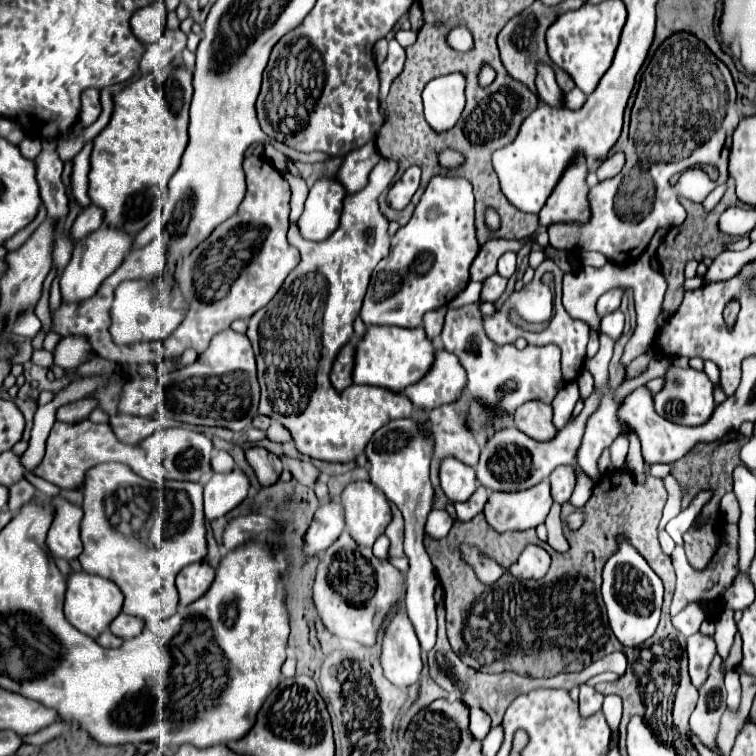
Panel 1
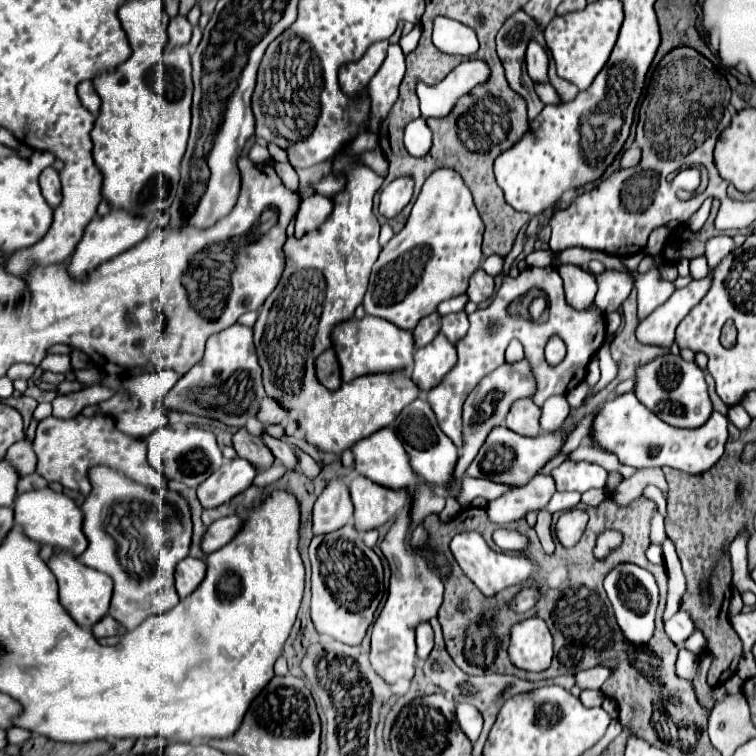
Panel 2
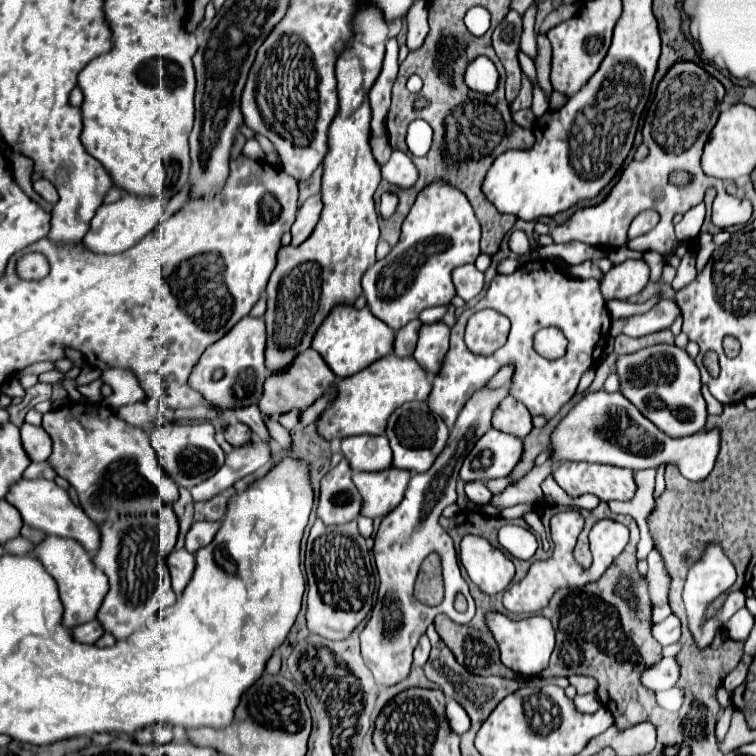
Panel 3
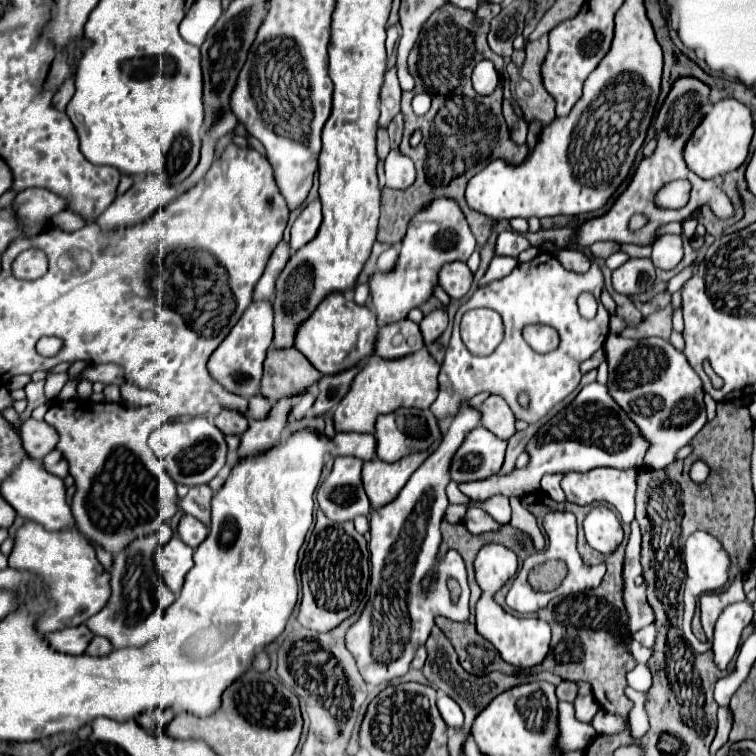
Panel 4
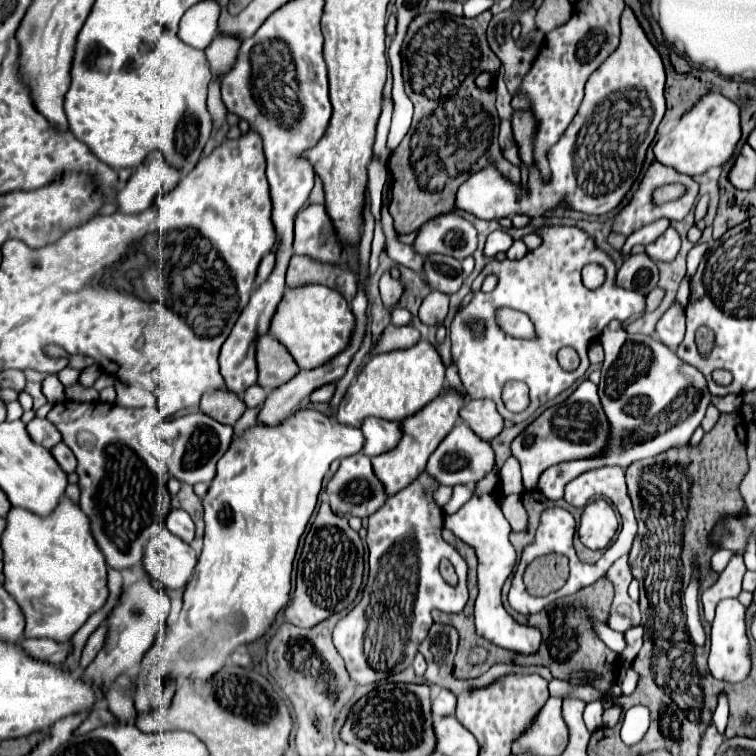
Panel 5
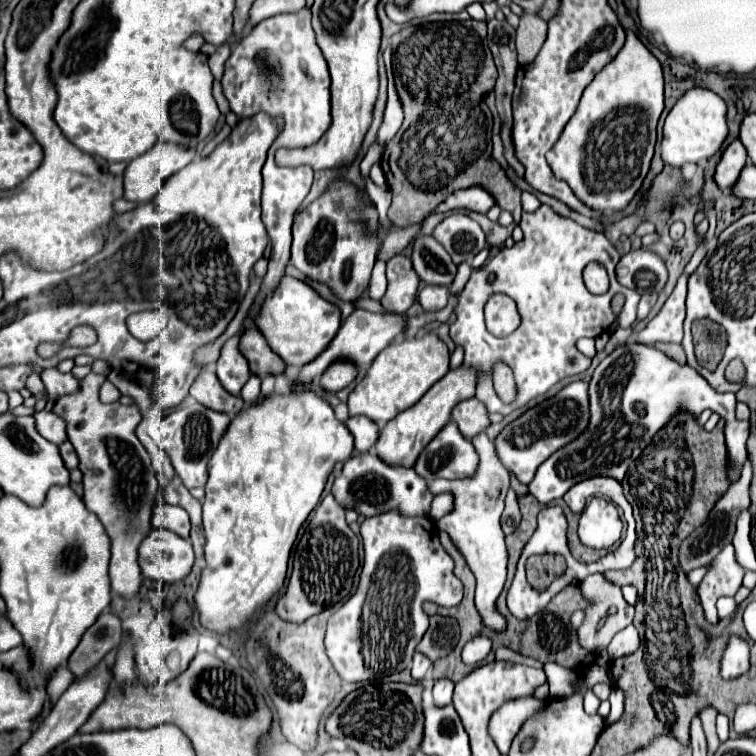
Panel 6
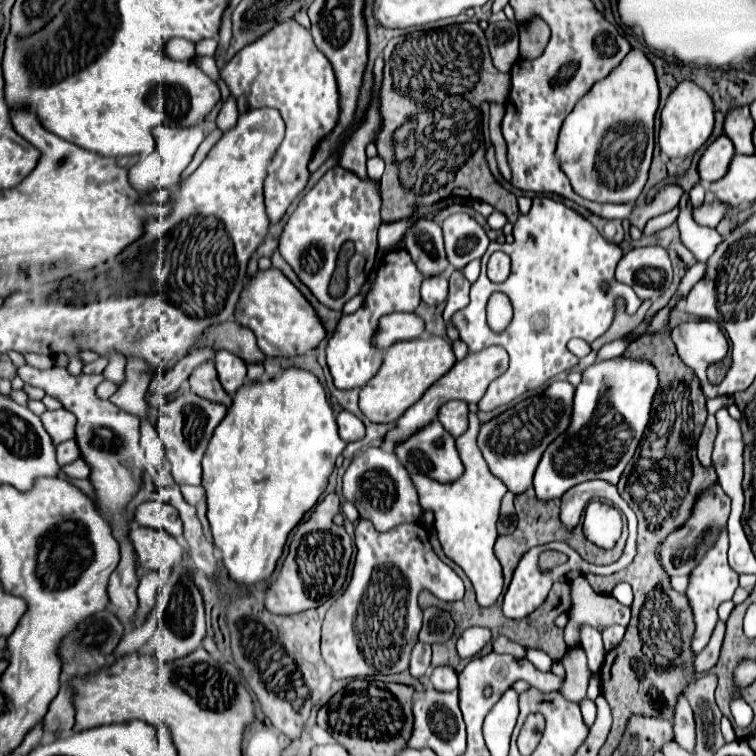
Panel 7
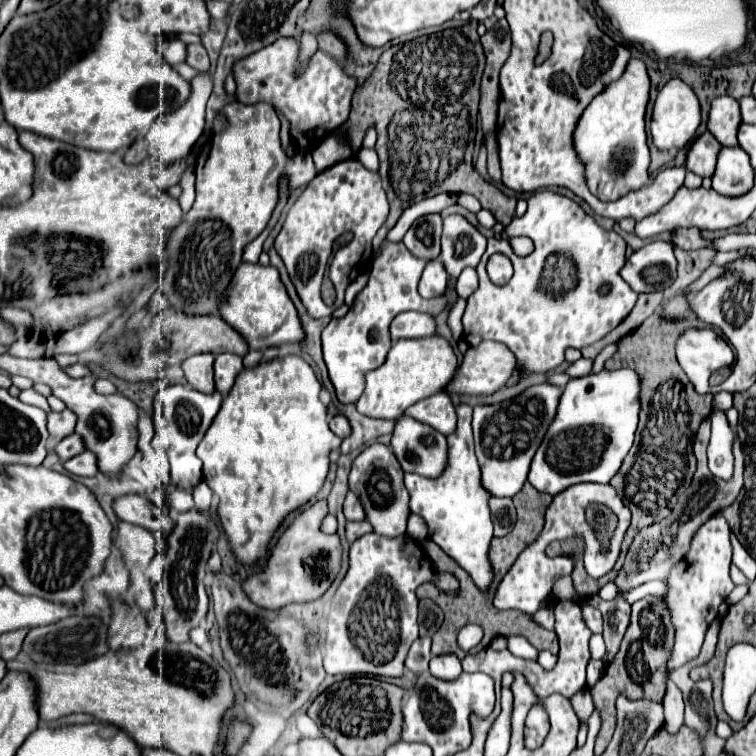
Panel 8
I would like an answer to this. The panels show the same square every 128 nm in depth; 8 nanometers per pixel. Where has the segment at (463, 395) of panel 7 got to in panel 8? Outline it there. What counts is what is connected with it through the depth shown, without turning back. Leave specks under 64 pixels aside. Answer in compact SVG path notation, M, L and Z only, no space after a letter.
M482 342L468 348L466 358L446 388L454 394L484 396L502 388L516 370L514 354L500 342Z

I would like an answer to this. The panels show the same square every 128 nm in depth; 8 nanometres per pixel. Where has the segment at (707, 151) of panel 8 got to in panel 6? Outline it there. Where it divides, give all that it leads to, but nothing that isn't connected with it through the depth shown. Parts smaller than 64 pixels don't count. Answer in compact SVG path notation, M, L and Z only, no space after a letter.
M732 140L726 150L722 152L716 170L714 170L714 182L720 190L728 188L728 184L736 182L736 176L740 176L740 168L746 164L746 152L740 140Z

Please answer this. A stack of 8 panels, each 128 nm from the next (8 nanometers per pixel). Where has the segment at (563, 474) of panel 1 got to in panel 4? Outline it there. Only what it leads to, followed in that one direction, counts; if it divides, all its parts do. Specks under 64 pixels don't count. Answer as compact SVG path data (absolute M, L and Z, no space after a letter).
M596 468L588 472L568 472L562 480L562 490L566 492L566 500L572 504L592 504L596 500L604 500L620 512L624 524L634 520L634 492L636 492L636 468L618 470L618 468Z

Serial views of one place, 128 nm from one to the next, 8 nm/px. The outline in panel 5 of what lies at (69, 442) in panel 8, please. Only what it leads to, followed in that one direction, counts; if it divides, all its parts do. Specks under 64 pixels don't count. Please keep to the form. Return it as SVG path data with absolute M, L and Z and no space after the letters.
M64 442L56 444L56 446L52 448L52 454L54 454L54 458L56 458L58 464L60 464L60 468L62 468L66 474L72 474L72 472L76 470L76 456L72 454L72 450L70 450Z

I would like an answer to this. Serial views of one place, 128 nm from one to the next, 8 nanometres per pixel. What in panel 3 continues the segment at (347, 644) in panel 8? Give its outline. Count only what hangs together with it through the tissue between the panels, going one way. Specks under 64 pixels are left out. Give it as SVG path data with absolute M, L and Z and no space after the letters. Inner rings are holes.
M506 386L498 388L498 390L482 388L480 392L476 392L476 396L472 396L464 404L454 428L450 430L450 436L448 436L446 446L440 452L440 456L434 460L434 464L426 472L412 476L412 480L406 488L404 500L392 512L388 512L380 522L380 528L378 528L376 538L374 538L374 548L372 548L374 560L376 560L376 570L378 570L378 576L380 576L378 602L372 608L368 624L360 632L360 652L362 652L366 666L374 674L376 684L392 686L392 684L402 682L410 674L412 652L414 652L420 636L432 624L436 614L440 614L440 612L448 614L448 618L452 618L458 624L464 624L464 622L468 624L474 618L474 600L468 592L466 580L460 574L458 554L454 550L454 542L444 532L444 528L438 524L438 520L442 516L442 510L456 502L456 478L458 478L460 464L464 462L464 456L472 450L476 440L492 428L492 424L490 424L492 412L504 396L508 396ZM430 552L438 552L442 556L446 594L444 594L444 600L442 600L440 606L426 606L426 604L420 604L414 598L416 574L420 570L422 560ZM456 592L462 592L466 596L466 600L468 600L466 612L454 610ZM396 612L398 612L400 618L392 616ZM384 626L400 626L400 628L386 634Z

